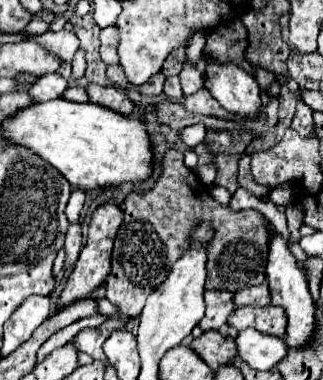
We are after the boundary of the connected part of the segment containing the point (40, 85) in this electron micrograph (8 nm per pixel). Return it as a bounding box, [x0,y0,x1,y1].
[30,73,68,101]

